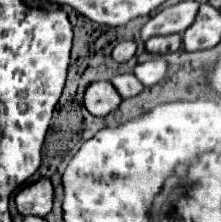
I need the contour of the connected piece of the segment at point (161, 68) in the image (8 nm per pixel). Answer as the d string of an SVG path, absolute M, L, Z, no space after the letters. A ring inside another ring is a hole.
M154 57L146 63L140 63L136 65L134 69L134 75L146 85L146 87L152 87L156 83L160 83L168 73L168 61L164 57Z

